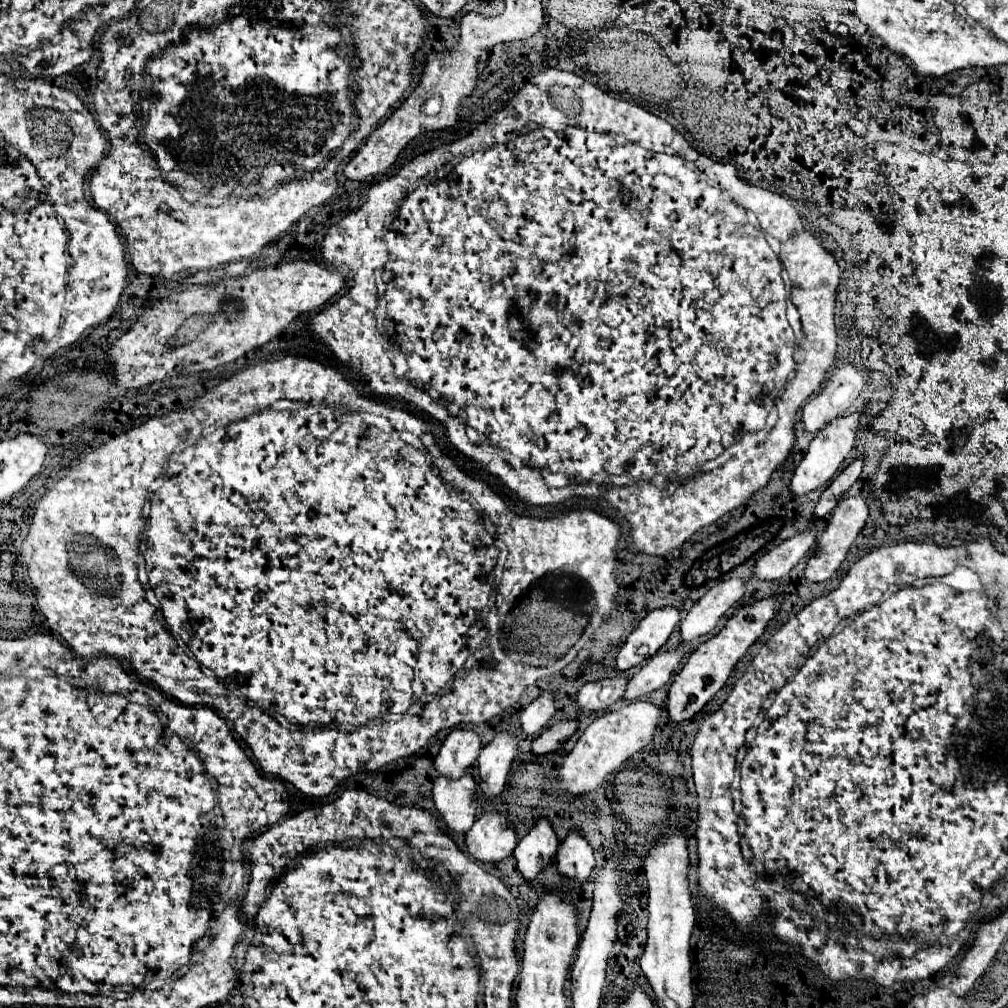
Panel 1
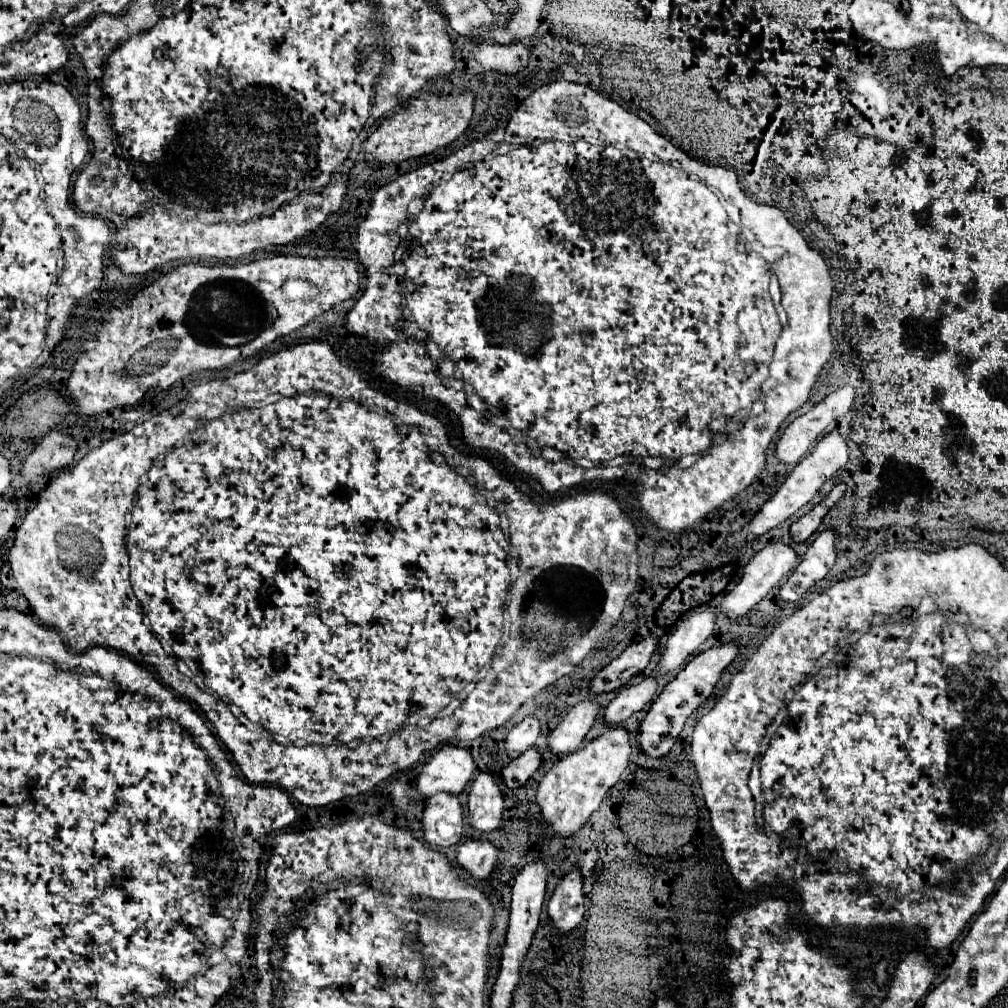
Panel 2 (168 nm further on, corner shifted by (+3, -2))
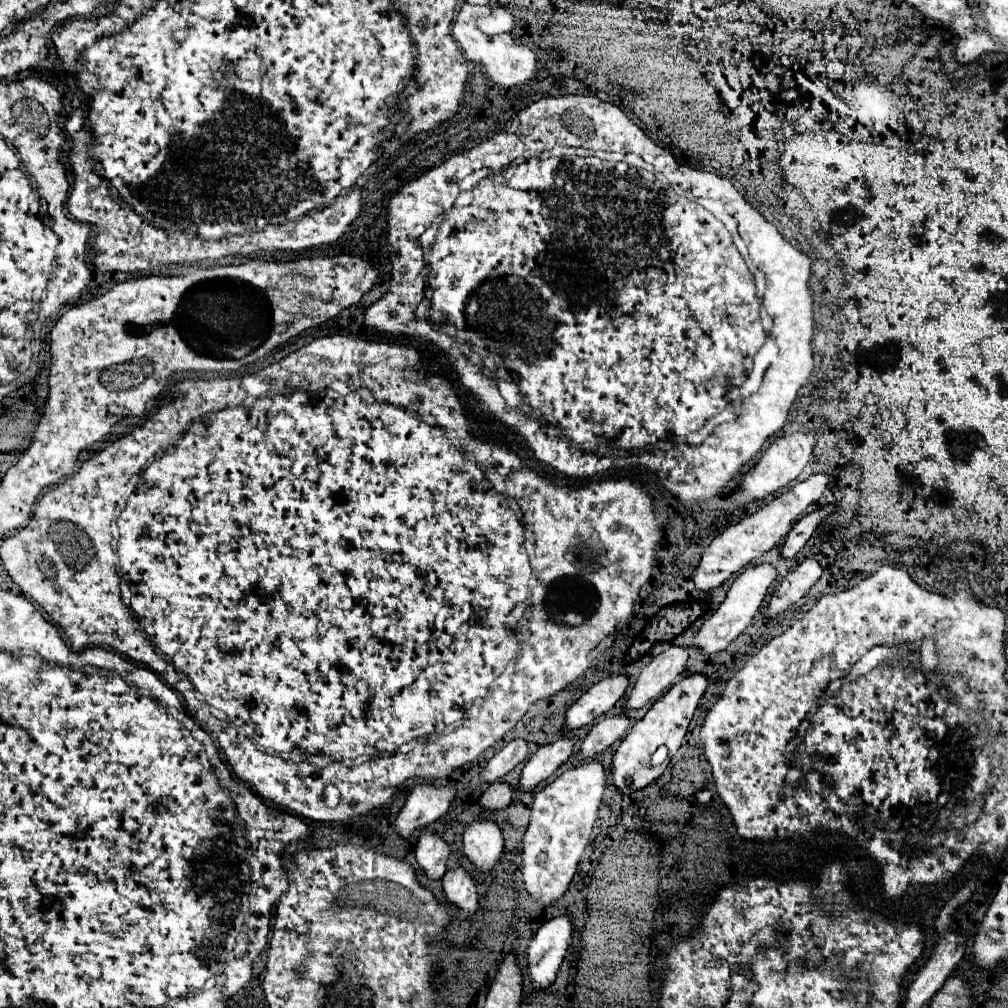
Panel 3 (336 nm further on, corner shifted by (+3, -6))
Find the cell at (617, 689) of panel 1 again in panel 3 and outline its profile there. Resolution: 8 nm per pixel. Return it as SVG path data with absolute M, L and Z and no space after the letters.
M562 736L552 744L540 746L522 770L520 780L522 790L534 790L540 782L548 780L572 756L572 750L574 750L572 736Z

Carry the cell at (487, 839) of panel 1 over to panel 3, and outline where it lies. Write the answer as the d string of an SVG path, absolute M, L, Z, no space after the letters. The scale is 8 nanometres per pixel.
M458 866L448 870L442 878L442 886L450 904L458 906L464 914L474 914L478 908L478 888L476 880L466 868Z

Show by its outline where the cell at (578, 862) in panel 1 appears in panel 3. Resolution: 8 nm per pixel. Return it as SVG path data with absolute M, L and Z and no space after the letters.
M560 914L544 922L536 930L528 946L528 966L534 988L546 988L554 982L556 972L572 942L572 934L574 934L572 914Z

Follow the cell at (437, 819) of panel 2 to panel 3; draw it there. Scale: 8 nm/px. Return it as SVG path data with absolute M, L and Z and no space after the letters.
M422 832L416 844L418 866L430 878L442 878L446 872L446 862L450 856L448 842L438 832Z

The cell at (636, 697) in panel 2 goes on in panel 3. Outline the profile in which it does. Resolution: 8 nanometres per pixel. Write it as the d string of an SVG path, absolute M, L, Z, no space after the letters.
M620 714L620 716L604 716L600 718L588 736L584 738L580 746L580 758L596 758L600 752L608 750L614 742L622 740L630 728L630 716Z

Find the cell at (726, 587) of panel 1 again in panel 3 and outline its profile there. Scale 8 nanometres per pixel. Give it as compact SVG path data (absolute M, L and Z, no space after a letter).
M670 644L662 654L654 656L652 662L640 672L624 704L624 712L642 708L644 704L658 700L674 682L678 682L686 672L690 650L690 646Z

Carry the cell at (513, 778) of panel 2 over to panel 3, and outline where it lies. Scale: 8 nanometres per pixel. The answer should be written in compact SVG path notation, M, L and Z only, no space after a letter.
M494 782L488 786L488 790L482 794L480 804L486 810L498 810L498 808L506 808L510 806L514 796L514 786L508 782Z

